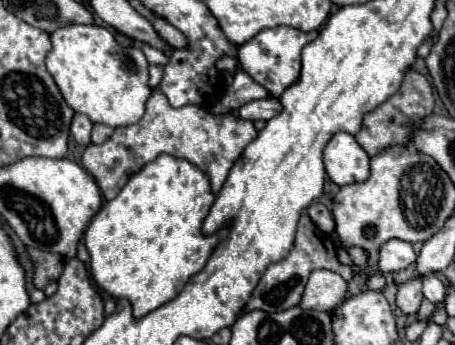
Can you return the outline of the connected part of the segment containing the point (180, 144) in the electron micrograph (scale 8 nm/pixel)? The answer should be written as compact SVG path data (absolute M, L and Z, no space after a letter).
M154 88L152 96L146 102L146 114L142 116L142 120L132 126L116 128L104 144L90 144L82 154L82 164L94 176L106 200L112 200L124 188L132 174L140 172L160 154L188 160L190 164L200 168L208 176L212 192L218 194L224 180L228 178L232 164L240 158L242 150L256 136L258 132L250 120L242 120L232 112L214 116L202 106L172 108L168 98L158 88Z

